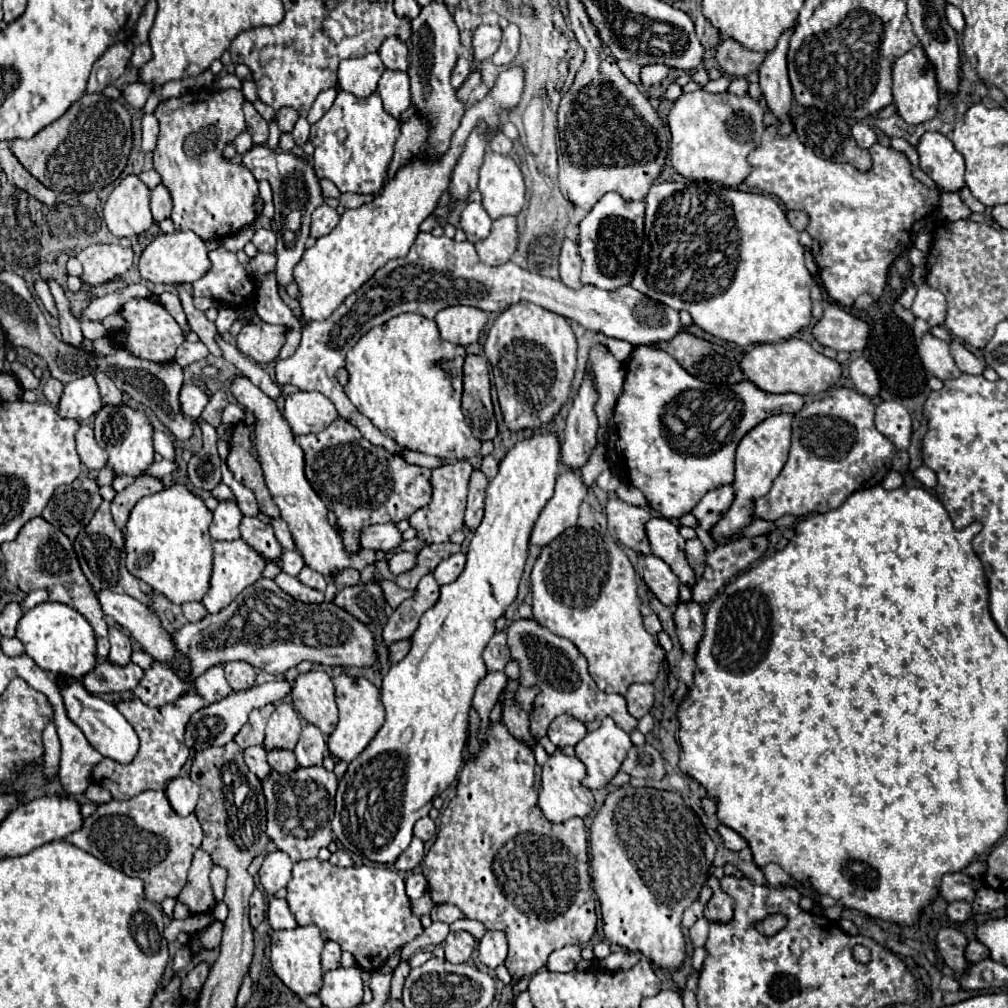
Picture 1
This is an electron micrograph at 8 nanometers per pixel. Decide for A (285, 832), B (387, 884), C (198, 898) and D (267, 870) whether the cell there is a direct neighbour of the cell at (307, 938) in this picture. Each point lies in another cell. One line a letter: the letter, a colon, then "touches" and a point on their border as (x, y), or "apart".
A: apart
B: touches (315, 926)
C: apart
D: apart

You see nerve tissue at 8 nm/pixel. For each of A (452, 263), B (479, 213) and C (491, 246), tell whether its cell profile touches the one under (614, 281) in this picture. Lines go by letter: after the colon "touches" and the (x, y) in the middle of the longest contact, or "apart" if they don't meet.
A: touches (604, 288)
B: apart
C: apart

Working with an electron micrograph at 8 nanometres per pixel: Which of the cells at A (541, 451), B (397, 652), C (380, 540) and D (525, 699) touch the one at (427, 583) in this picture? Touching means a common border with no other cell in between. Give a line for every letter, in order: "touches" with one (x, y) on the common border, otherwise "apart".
A: touches (425, 612)
B: touches (399, 640)
C: apart
D: apart

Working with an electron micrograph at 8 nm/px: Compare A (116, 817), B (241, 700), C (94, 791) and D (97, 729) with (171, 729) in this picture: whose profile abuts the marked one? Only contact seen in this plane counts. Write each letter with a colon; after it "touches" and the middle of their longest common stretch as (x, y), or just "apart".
A: touches (138, 794)
B: touches (187, 723)
C: touches (105, 788)
D: touches (137, 736)

